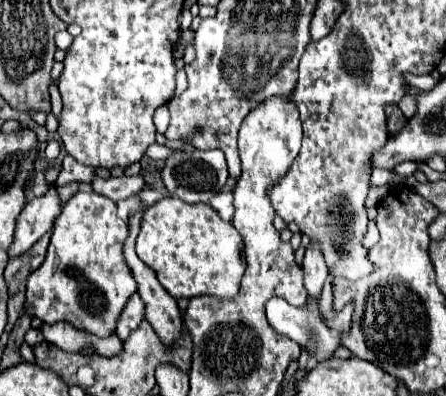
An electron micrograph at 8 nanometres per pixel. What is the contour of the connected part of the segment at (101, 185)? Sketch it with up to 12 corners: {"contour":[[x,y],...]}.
{"contour":[[95,177],[95,193],[111,201],[127,199],[143,189],[143,177]]}

